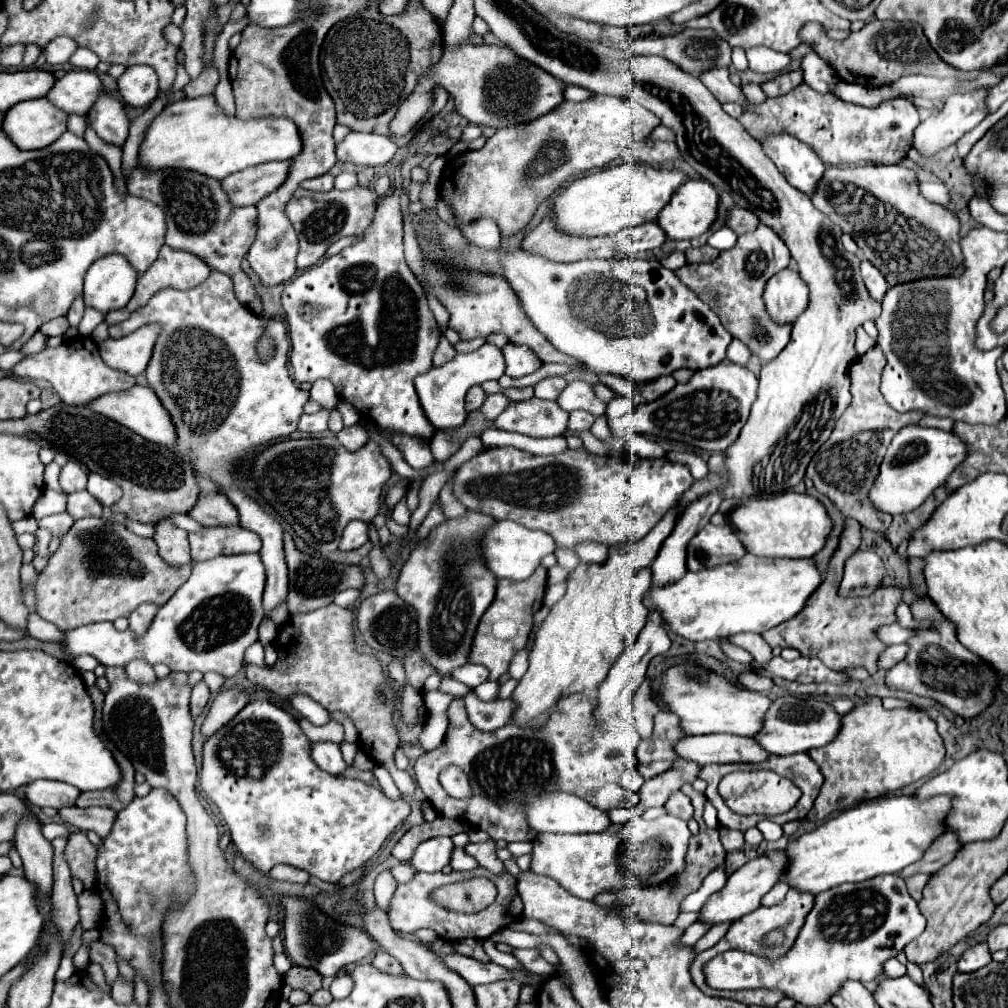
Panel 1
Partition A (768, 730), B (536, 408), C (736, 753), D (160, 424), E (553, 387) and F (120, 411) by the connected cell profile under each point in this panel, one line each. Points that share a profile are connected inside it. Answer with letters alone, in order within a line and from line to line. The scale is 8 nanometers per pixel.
A
B
C
D F
E

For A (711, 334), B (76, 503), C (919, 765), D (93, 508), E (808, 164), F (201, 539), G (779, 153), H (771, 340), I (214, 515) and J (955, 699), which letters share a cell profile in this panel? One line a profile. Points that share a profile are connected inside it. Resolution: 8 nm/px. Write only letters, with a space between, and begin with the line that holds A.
A
B D
C
E G
F
H
I
J

